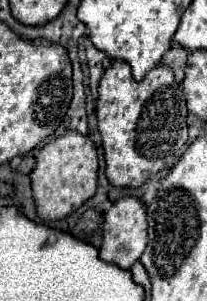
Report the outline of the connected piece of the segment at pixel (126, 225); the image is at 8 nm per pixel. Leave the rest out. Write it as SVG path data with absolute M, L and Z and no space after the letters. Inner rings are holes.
M121 198L113 204L113 208L105 214L105 224L103 224L103 244L99 248L99 258L115 264L123 270L129 270L143 254L147 244L147 214L145 214L145 204L137 198Z

